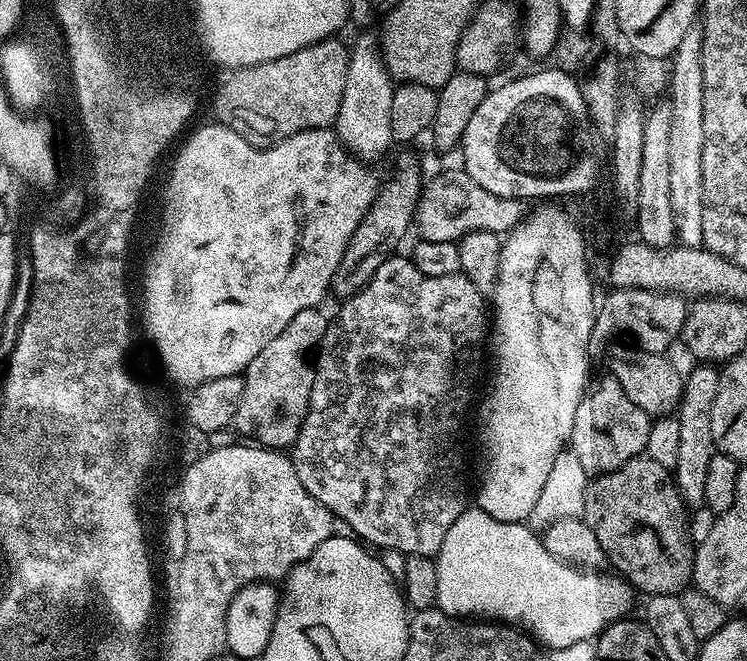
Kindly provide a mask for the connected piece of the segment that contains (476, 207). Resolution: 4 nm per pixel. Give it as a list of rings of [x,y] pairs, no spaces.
[[[440,172],[433,180],[423,181],[420,200],[416,203],[414,232],[421,240],[459,242],[472,231],[507,234],[525,215],[525,201],[502,198],[498,194],[490,194],[490,190],[482,190],[482,186],[478,186],[478,182],[474,182],[468,172]]]

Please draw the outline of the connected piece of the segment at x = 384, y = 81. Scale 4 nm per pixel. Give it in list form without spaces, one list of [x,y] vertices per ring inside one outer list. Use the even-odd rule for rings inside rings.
[[[370,30],[363,32],[366,33],[360,35],[355,44],[353,42],[349,53],[346,85],[334,131],[353,156],[364,162],[373,162],[379,156],[386,155],[388,147],[394,144],[390,130],[390,109],[396,84],[385,70],[377,35]]]

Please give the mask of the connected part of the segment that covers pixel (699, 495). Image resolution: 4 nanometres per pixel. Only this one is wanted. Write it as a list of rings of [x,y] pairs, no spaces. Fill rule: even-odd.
[[[700,362],[692,373],[684,376],[684,392],[680,395],[678,419],[681,425],[678,445],[678,462],[674,469],[676,488],[689,509],[704,508],[706,473],[710,458],[716,452],[714,434],[710,430],[710,410],[714,406],[714,397],[718,395],[720,372],[711,363]]]

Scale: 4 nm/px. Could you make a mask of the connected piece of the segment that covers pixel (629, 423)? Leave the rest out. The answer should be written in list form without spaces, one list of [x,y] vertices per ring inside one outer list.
[[[605,375],[605,380],[595,384],[596,381],[591,385],[590,391],[580,399],[578,414],[574,418],[570,451],[578,454],[582,470],[589,474],[603,474],[618,470],[644,452],[646,438],[650,438],[653,417],[634,406],[630,398],[626,398],[626,390],[622,390],[622,386],[612,375]]]

